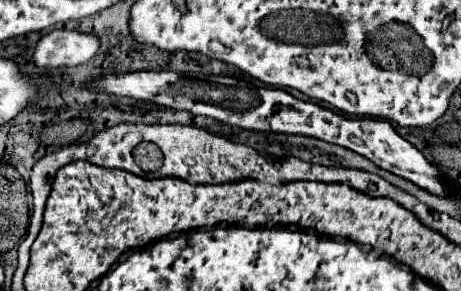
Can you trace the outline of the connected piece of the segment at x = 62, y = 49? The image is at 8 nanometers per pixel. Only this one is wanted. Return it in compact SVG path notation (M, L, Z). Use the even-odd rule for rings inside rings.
M53 30L39 40L33 62L37 68L71 68L91 60L97 50L99 38L93 34Z

